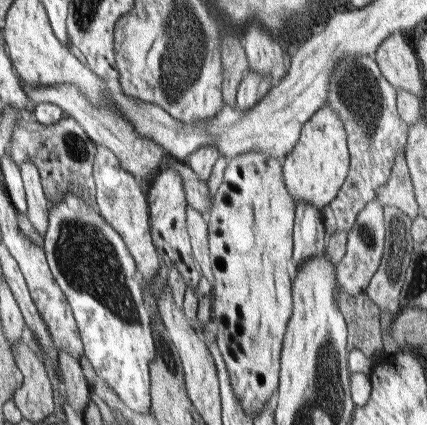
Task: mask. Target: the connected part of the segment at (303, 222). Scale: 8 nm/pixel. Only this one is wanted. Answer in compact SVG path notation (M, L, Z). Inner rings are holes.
M298 201L295 205L293 229L293 254L291 271L295 274L302 263L312 257L318 257L325 251L325 225L323 213L318 207Z

